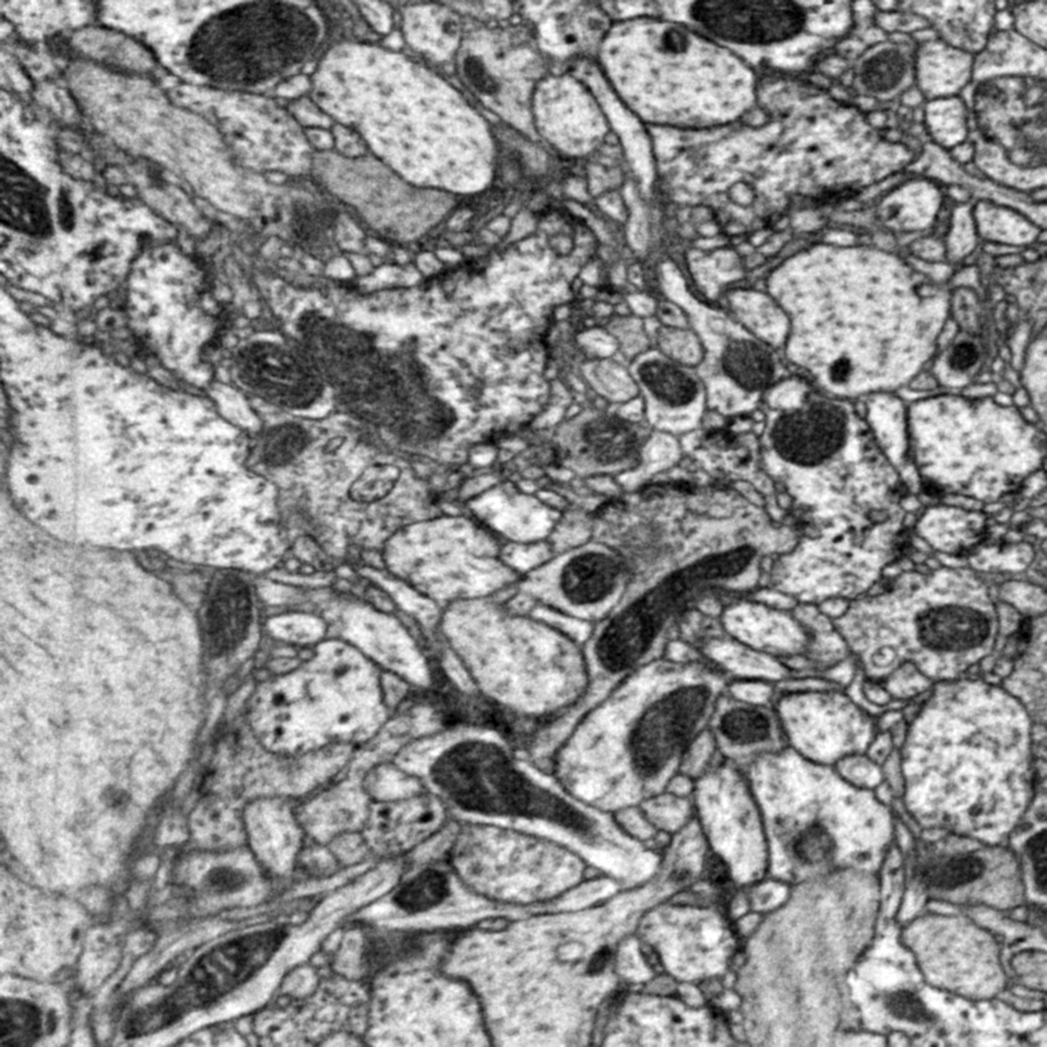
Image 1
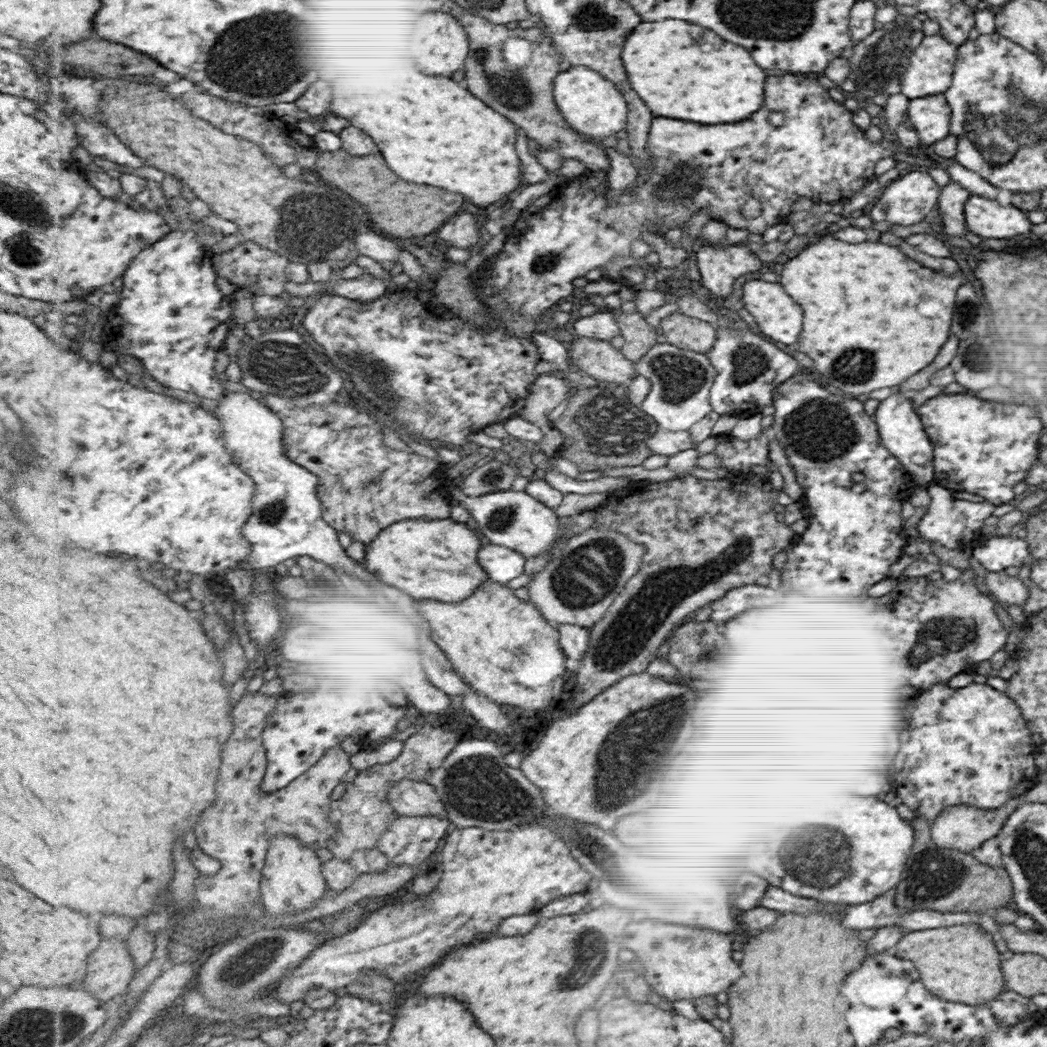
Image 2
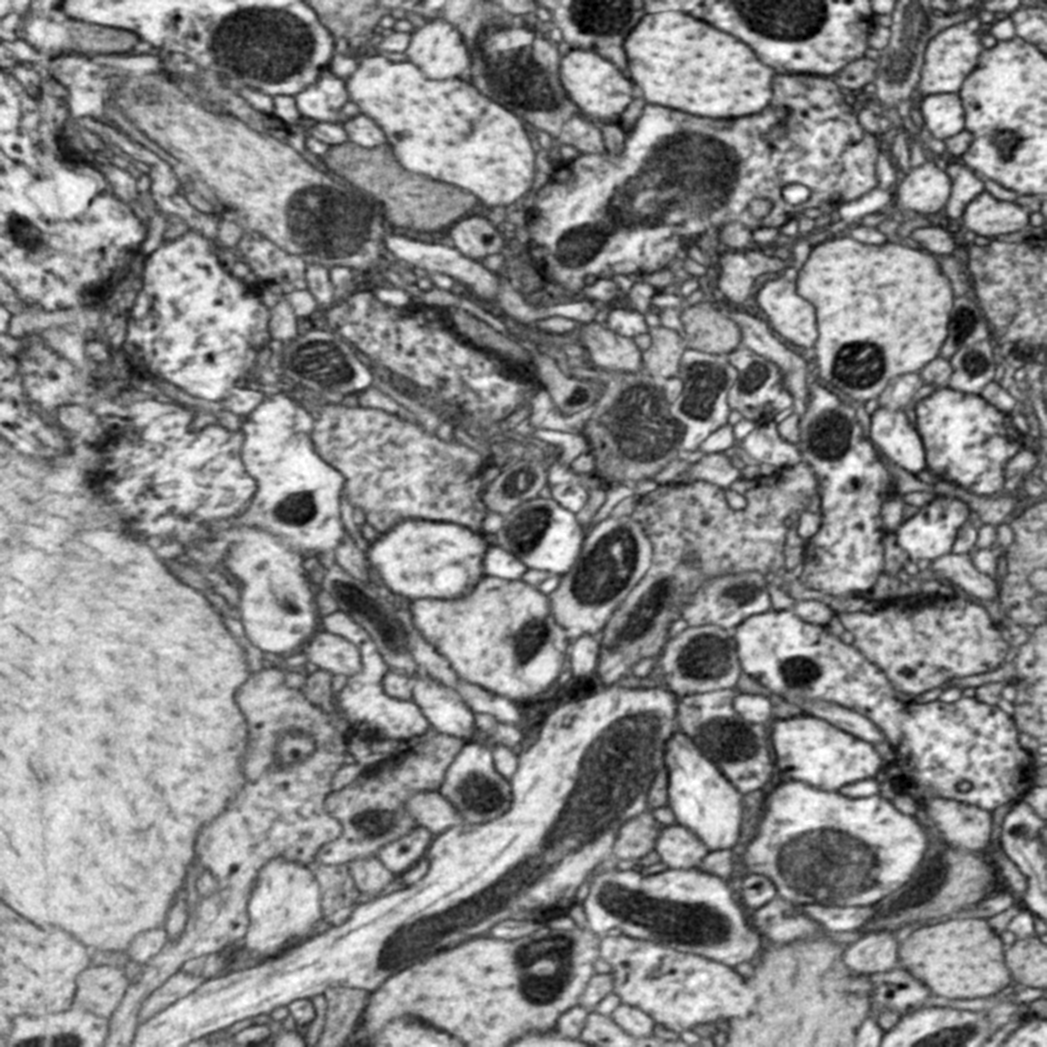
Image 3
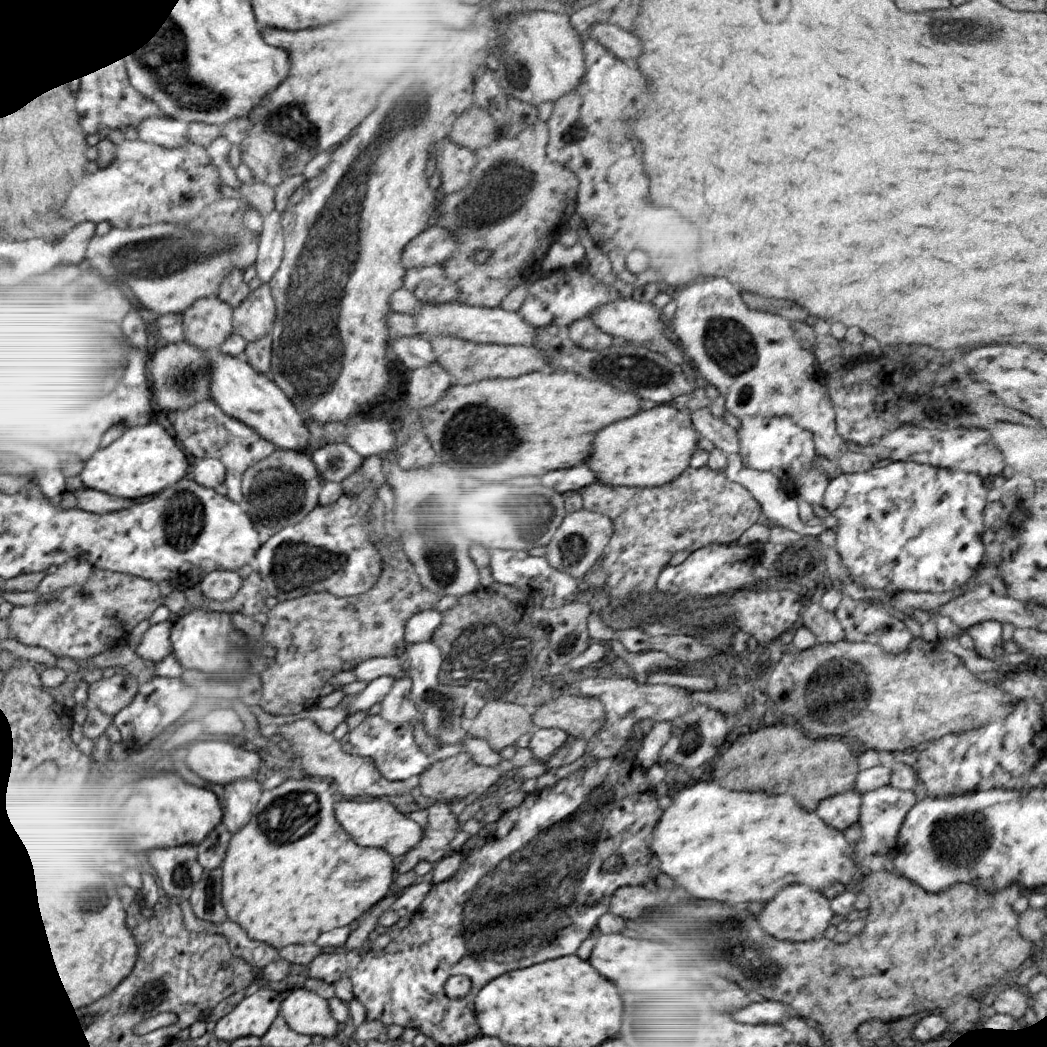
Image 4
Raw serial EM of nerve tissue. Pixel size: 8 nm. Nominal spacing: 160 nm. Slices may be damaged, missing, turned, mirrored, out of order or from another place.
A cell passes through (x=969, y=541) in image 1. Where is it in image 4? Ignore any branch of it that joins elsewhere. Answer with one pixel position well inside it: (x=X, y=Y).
(x=160, y=701)

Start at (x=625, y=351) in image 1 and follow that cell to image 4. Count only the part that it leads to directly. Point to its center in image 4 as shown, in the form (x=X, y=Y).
(x=500, y=725)

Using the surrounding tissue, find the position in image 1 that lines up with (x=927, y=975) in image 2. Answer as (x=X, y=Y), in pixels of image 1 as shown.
(x=930, y=971)

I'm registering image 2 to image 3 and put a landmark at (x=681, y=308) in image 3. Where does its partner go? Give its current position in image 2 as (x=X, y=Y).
(x=662, y=307)

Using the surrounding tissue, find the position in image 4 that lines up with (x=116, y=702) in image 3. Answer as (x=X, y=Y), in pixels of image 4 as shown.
(x=798, y=157)

